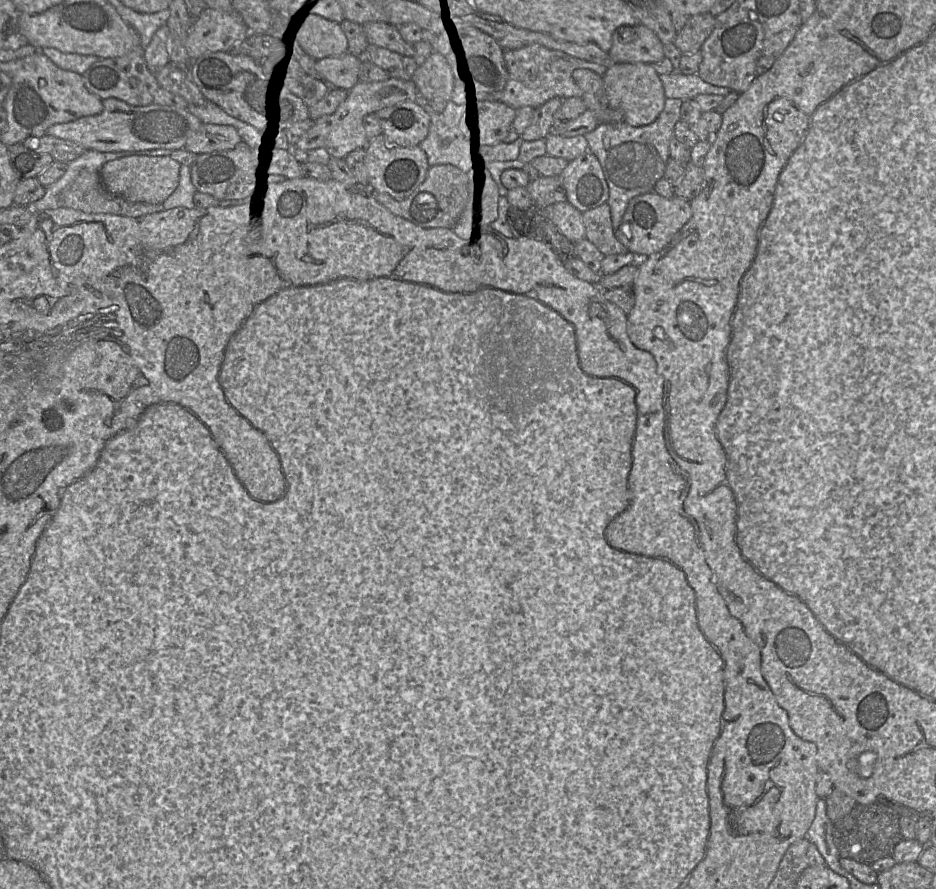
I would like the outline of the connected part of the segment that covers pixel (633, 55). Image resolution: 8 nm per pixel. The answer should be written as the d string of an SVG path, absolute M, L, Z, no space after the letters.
M645 25L635 27L636 38L623 43L617 36L618 28L612 36L612 46L608 51L615 63L659 63L664 58L663 44L656 34Z

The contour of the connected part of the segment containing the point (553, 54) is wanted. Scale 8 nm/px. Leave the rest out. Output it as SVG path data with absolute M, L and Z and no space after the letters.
M539 44L505 50L505 62L508 69L508 81L503 90L493 98L515 109L526 106L537 108L554 97L562 99L581 97L582 90L573 80L573 71L588 69L604 76L607 70L602 65L569 56L561 51L550 50Z

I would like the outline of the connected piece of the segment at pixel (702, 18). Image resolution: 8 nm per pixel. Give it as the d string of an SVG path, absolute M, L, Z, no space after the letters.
M709 12L689 16L684 27L676 33L674 45L682 54L695 53L701 49L714 27L715 17Z

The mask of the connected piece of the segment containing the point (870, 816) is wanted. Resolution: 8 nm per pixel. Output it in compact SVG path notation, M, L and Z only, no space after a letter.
M882 802L856 803L846 816L833 823L833 842L839 856L869 866L883 858L893 857L896 845L903 839L899 817L900 815L894 809Z

